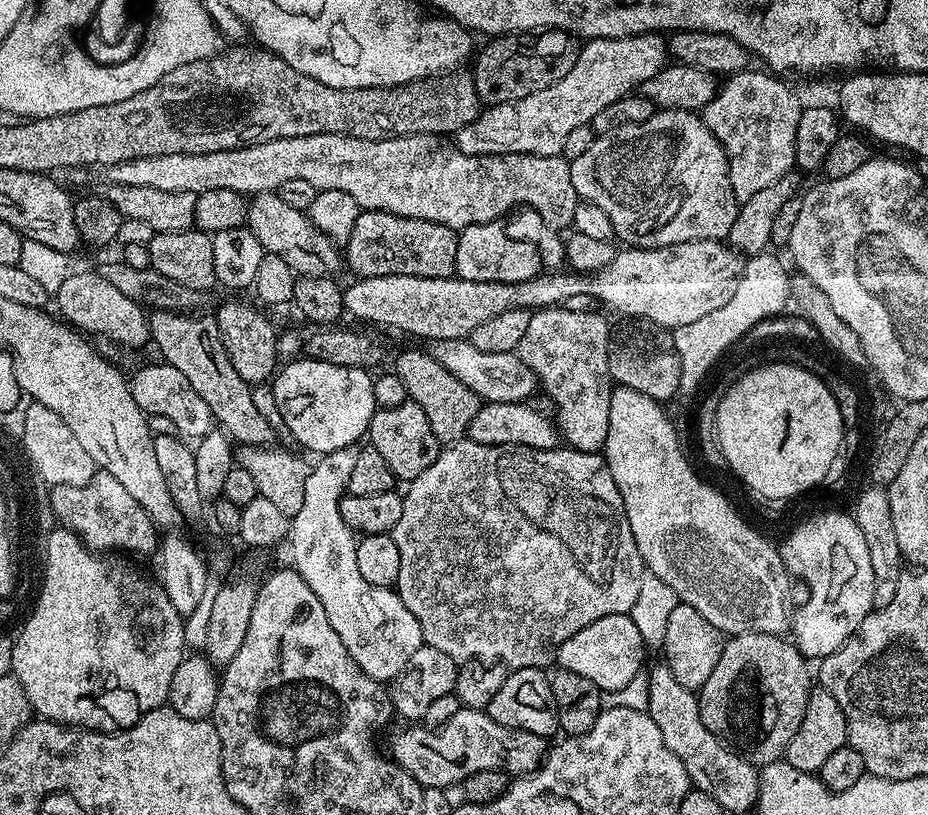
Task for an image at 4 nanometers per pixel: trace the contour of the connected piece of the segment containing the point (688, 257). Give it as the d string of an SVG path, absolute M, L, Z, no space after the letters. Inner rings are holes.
M691 240L661 248L629 247L627 250L617 251L612 263L591 274L573 274L568 270L544 270L534 278L524 279L518 283L478 282L457 276L446 279L422 279L414 275L365 276L353 279L353 284L343 289L344 310L349 317L357 316L360 320L370 320L374 324L382 324L418 338L426 338L425 341L431 342L446 338L465 339L475 327L487 319L505 313L506 310L559 307L564 304L566 298L590 294L601 305L609 304L614 311L625 312L625 317L645 316L643 319L649 325L671 330L678 326L686 326L686 322L695 322L705 314L711 314L718 310L718 306L726 306L726 302L730 302L734 290L740 285L742 273L744 260L735 248L718 240Z

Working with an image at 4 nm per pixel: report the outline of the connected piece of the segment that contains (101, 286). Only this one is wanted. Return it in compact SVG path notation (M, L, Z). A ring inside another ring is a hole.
M73 271L72 276L66 278L62 286L58 286L54 293L54 304L60 307L59 315L71 327L89 337L105 336L106 339L113 340L116 344L125 344L128 348L140 348L144 343L149 343L145 309L136 301L126 298L126 294L122 294L122 290L115 288L111 282L106 282L106 278L99 271Z

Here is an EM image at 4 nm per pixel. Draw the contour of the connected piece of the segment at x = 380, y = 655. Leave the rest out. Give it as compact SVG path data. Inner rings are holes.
M353 446L325 452L319 457L317 464L313 463L308 470L306 478L306 498L302 498L302 506L298 509L298 514L290 520L290 545L292 544L292 560L297 572L318 594L318 602L322 602L322 610L326 610L326 618L330 618L330 626L342 638L342 646L358 667L370 678L381 682L395 681L400 672L410 662L414 652L424 644L424 635L420 629L418 618L406 610L402 598L392 588L379 588L366 578L362 578L361 572L356 565L356 541L351 528L342 522L340 513L340 499L346 495L346 485L350 482L350 473L354 471L354 466L358 462L360 448Z

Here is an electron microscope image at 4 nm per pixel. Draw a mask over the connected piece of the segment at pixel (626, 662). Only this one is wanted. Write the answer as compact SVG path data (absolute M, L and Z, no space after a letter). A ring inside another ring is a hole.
M610 614L606 618L598 618L598 622L590 622L590 626L578 630L578 634L565 636L560 643L558 664L574 674L582 674L582 678L590 678L590 682L594 682L594 686L598 686L601 693L608 694L622 691L639 674L644 652L646 653L645 642L631 617L628 614Z

